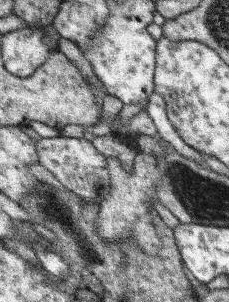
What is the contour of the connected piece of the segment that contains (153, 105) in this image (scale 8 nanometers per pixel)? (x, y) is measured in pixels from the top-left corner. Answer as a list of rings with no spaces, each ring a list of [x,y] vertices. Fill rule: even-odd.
[[[153,91],[149,95],[144,110],[152,118],[153,124],[156,126],[157,133],[160,134],[161,139],[166,141],[176,153],[180,153],[182,157],[190,158],[190,161],[197,161],[206,165],[200,156],[200,152],[186,145],[172,127],[172,124],[167,118],[165,103],[161,95]]]

